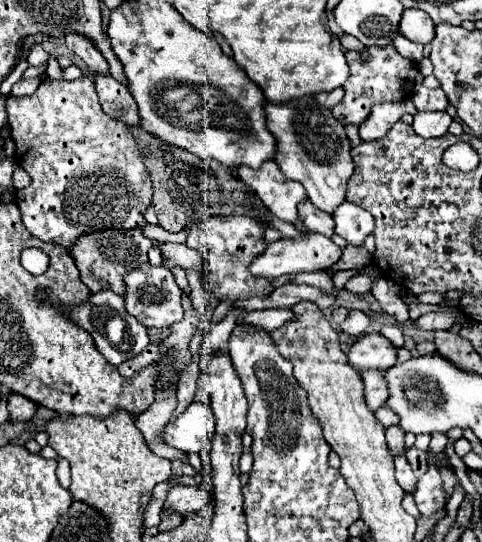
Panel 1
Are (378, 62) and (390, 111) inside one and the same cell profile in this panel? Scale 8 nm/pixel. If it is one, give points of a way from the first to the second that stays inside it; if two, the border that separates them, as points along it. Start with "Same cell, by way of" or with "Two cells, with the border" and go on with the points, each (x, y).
Two cells, with the border (359, 125), (361, 125), (369, 117), (371, 108), (375, 104), (381, 102), (400, 101)

